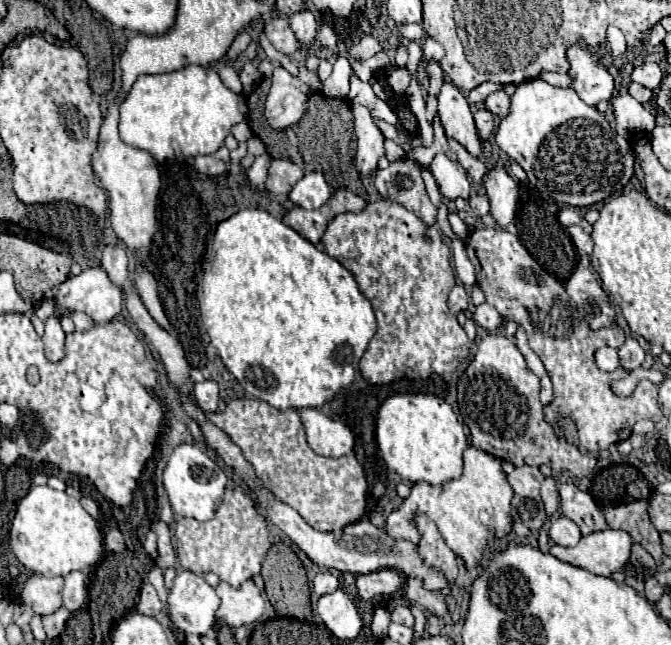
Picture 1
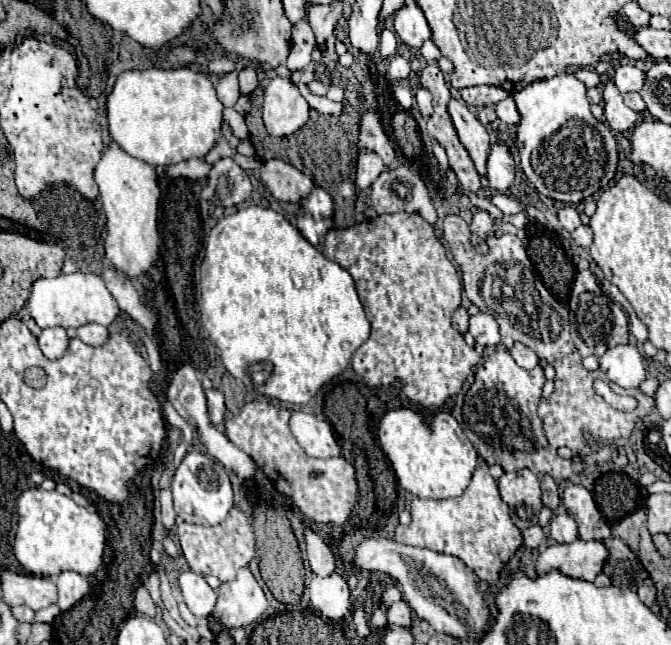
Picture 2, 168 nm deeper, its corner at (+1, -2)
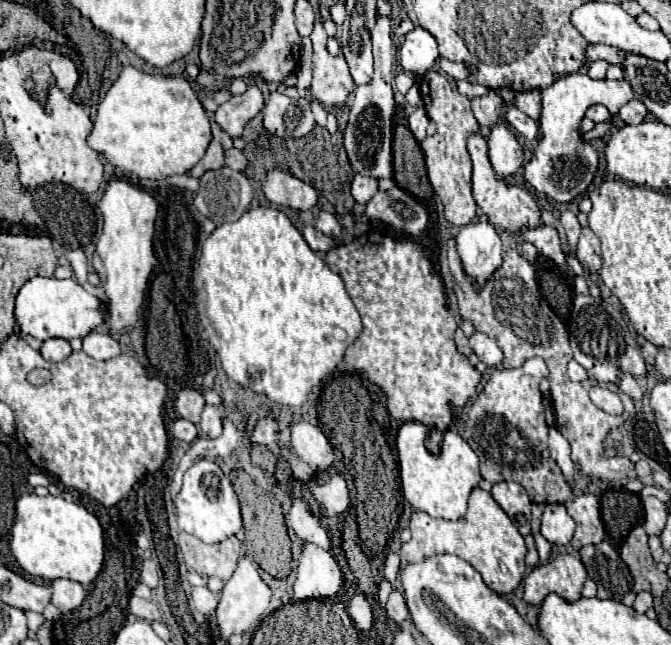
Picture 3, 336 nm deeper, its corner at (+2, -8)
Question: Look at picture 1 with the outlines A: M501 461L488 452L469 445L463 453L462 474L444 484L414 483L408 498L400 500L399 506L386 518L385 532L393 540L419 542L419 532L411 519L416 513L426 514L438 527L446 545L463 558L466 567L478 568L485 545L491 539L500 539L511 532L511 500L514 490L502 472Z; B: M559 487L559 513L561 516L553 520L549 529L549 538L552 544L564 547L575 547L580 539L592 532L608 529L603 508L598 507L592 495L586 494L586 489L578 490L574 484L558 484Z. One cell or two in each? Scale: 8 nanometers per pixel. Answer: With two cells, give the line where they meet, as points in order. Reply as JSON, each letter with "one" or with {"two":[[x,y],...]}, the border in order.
{"A":"one","B":{"two":[[561,516],[564,515],[571,519],[581,535]]}}

